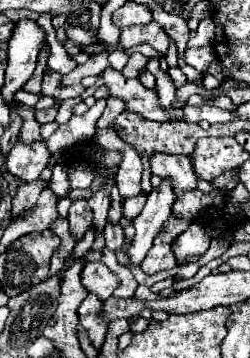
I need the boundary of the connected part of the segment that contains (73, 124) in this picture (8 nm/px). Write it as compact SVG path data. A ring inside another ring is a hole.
M99 99L87 113L83 115L73 115L70 120L45 141L47 149L51 153L59 153L67 147L73 147L75 143L81 141L91 141L91 137L96 133L97 119L101 117L105 109L105 99Z

